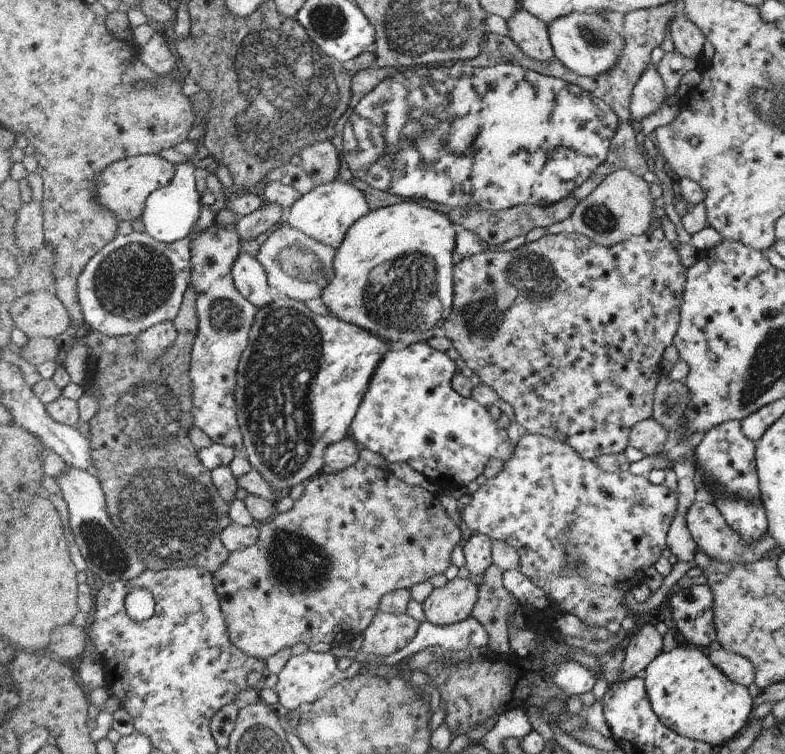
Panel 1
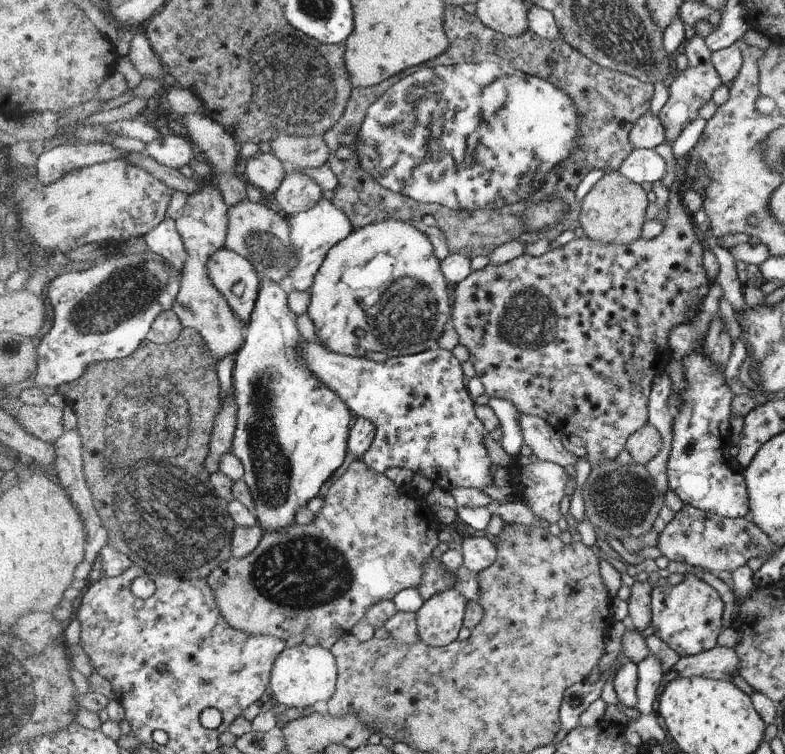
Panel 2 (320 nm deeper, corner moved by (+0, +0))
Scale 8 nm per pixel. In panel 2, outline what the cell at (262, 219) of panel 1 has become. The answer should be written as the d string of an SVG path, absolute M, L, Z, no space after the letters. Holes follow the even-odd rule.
M287 171L279 189L269 201L286 218L306 212L322 199L323 187L304 171Z

